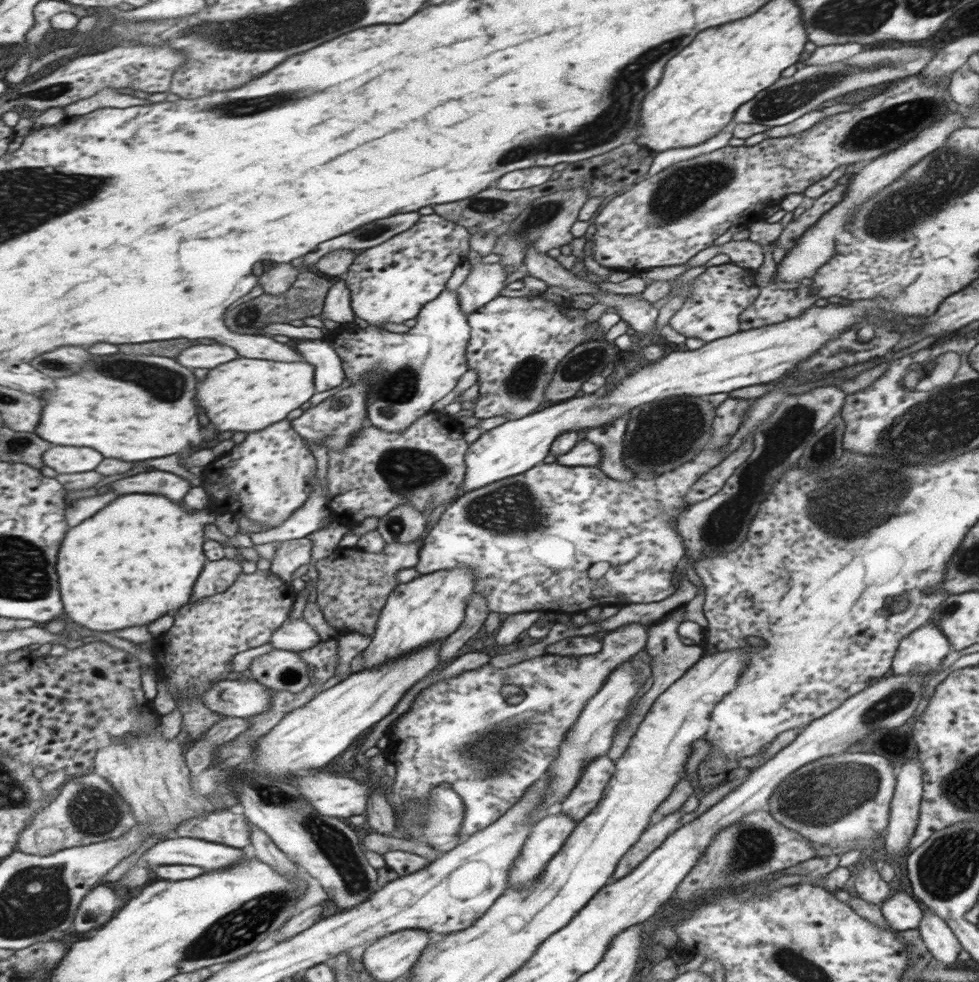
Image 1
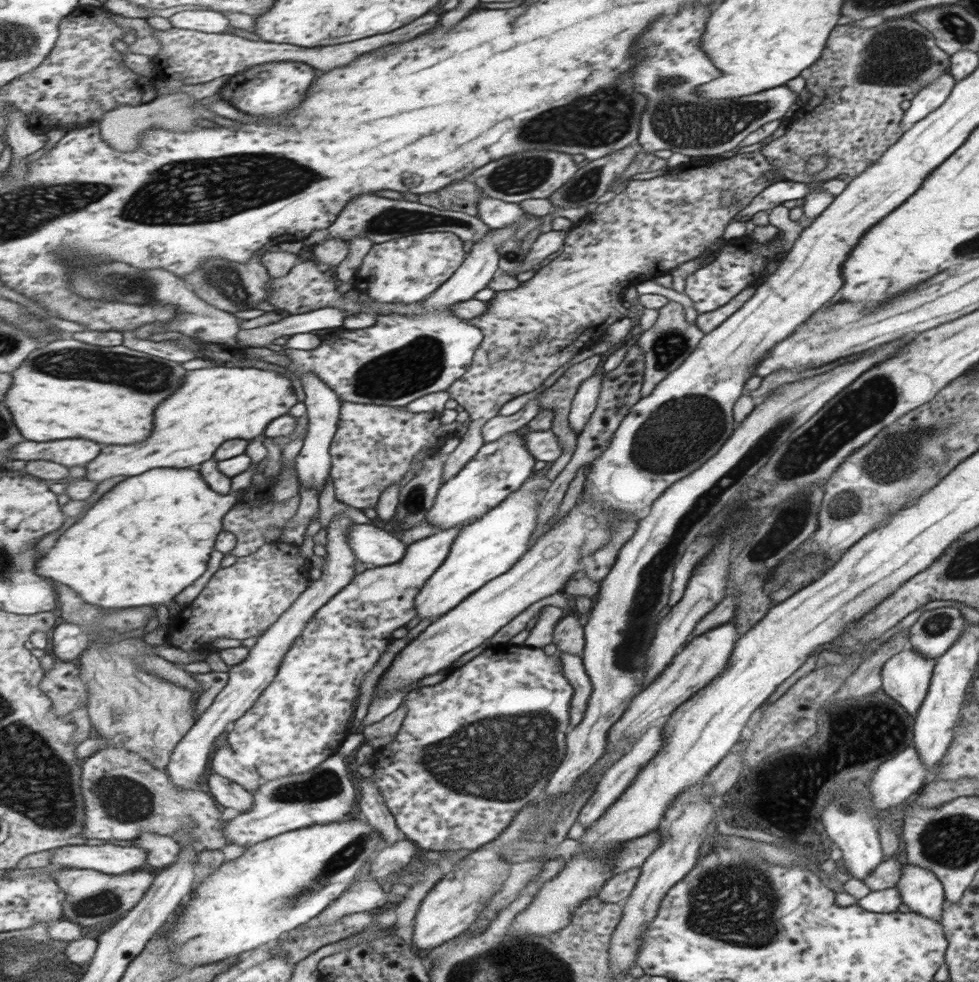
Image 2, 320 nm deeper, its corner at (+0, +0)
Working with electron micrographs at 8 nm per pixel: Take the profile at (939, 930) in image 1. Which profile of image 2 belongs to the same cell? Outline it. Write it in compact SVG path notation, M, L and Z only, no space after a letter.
M903 857L900 860L901 876L894 887L901 902L911 912L940 922L945 903L941 881L929 869L909 864Z

